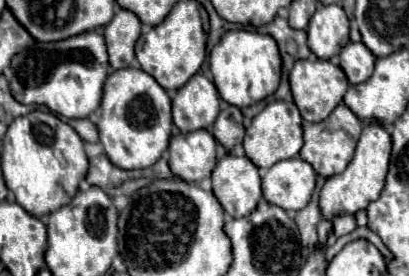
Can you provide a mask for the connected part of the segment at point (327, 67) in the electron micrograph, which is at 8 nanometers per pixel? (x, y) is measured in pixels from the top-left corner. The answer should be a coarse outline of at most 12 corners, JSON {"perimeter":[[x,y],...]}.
{"perimeter":[[296,61],[290,89],[304,121],[324,121],[350,87],[332,61]]}

